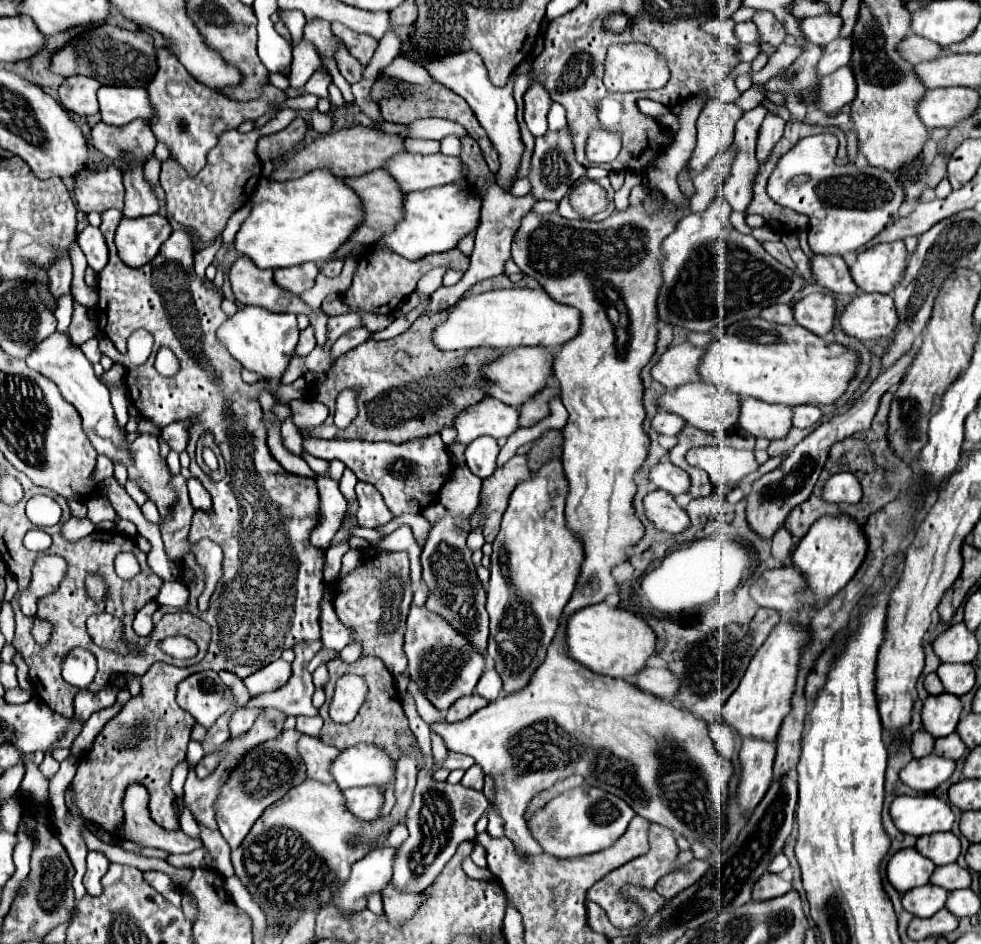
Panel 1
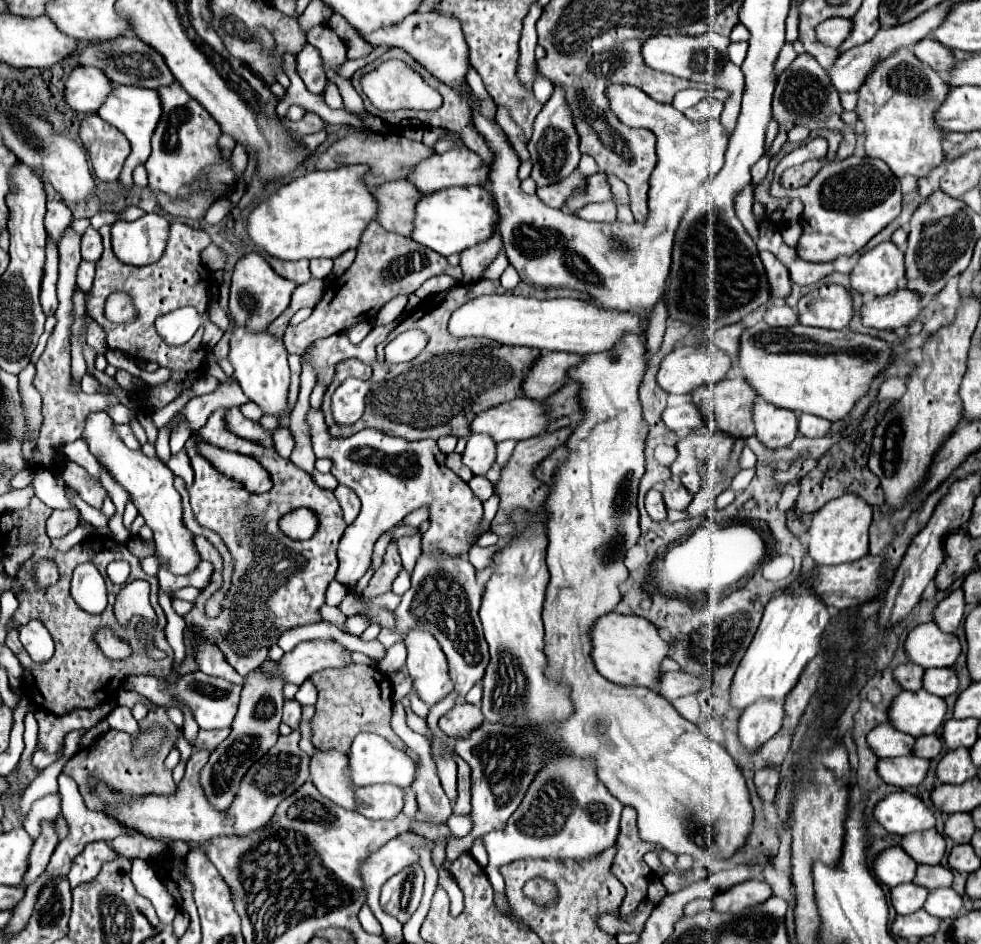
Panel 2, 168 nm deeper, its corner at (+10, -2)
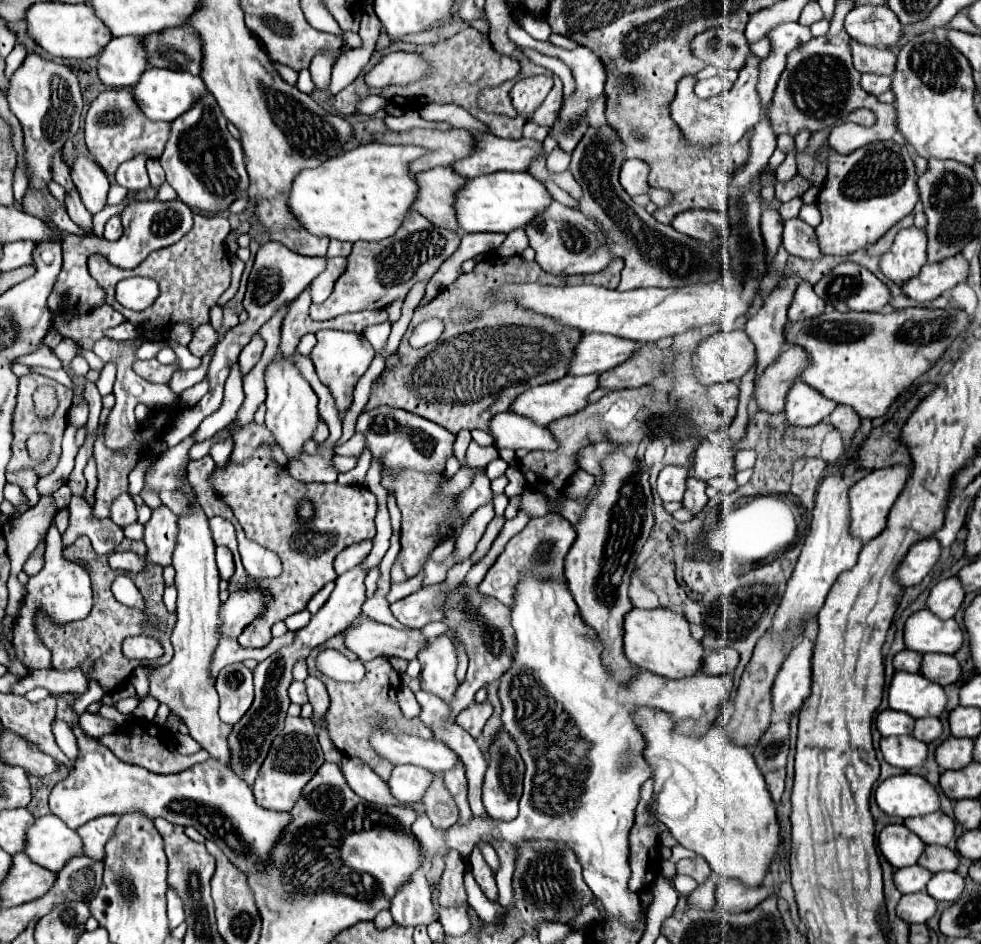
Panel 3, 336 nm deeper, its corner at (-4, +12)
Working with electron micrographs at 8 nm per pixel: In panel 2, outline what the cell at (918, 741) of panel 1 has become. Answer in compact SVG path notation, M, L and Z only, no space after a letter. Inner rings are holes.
M889 722L879 724L867 734L867 744L877 758L895 758L907 756L913 750L913 736L899 732Z

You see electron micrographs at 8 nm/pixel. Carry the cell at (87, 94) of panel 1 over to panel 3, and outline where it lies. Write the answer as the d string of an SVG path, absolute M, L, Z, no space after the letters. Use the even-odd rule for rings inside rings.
M139 36L113 38L97 58L99 80L107 88L131 88L147 68Z

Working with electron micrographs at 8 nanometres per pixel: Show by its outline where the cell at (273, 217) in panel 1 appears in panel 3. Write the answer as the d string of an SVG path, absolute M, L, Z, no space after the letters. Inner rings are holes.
M369 142L333 156L317 168L297 174L289 192L291 214L313 236L327 236L341 242L377 242L389 238L401 226L417 194L417 184L407 164L423 154L425 150L417 146Z

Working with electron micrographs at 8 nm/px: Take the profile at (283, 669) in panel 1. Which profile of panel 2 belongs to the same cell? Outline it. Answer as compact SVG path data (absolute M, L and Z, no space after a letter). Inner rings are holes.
M311 640L311 642L301 642L295 650L287 652L275 666L275 674L285 678L285 682L293 682L301 686L313 672L319 672L323 668L345 668L351 664L351 652L341 646L335 640Z

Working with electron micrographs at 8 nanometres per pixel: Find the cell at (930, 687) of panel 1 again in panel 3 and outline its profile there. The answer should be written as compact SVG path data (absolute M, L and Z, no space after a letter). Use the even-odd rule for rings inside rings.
M903 650L893 658L895 670L903 670L903 672L919 672L921 662L923 662L923 654L913 650Z

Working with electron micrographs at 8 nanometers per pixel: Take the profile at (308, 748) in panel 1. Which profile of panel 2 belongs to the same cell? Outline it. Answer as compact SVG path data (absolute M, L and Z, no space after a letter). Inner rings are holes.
M333 750L315 752L311 758L311 780L317 790L335 804L345 810L357 810L357 786L349 778L349 762L345 754L337 754Z

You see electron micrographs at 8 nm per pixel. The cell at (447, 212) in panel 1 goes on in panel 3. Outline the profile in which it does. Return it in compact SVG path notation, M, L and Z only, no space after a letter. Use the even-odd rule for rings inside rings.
M493 172L477 178L469 178L463 188L455 194L455 216L459 230L465 234L471 232L511 232L523 228L535 214L547 208L551 194L545 184L535 180L527 172Z

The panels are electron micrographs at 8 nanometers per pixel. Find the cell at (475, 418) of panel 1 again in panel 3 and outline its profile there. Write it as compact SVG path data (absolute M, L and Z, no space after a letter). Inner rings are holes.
M589 374L589 376L565 376L561 380L555 382L547 382L541 386L535 386L531 390L525 390L523 394L519 394L515 398L515 402L511 404L511 412L519 414L519 416L527 416L529 420L535 420L535 424L539 426L547 426L549 422L563 418L567 414L575 414L581 408L587 406L587 396L597 388L597 374Z

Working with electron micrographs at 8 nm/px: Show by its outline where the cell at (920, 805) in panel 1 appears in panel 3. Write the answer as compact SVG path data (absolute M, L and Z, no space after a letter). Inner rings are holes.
M915 774L887 778L875 790L875 800L885 814L899 818L927 816L937 812L941 806L937 790L923 776Z

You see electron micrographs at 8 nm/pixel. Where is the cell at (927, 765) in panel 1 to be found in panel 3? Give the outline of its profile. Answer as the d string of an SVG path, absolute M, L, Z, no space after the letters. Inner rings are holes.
M891 736L881 740L881 752L891 766L901 770L921 768L927 760L927 744L913 736Z

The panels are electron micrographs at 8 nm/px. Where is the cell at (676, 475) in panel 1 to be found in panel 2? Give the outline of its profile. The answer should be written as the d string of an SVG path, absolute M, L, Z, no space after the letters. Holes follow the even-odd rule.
M667 480L665 482L665 490L663 490L663 498L665 498L665 506L673 508L673 510L685 510L691 504L691 494L681 486L681 482L675 480Z

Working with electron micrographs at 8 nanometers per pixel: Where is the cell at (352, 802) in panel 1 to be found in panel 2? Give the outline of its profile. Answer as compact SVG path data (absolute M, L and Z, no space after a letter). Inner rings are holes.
M373 784L373 786L363 786L357 790L357 798L363 802L359 806L359 812L371 820L393 820L399 816L405 804L405 790L395 784Z

